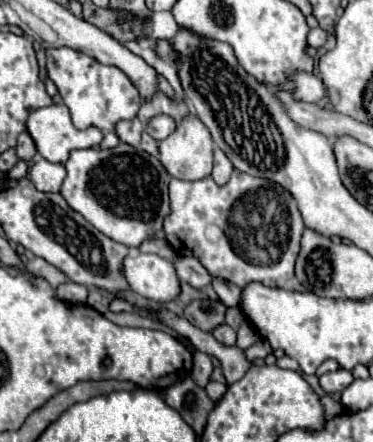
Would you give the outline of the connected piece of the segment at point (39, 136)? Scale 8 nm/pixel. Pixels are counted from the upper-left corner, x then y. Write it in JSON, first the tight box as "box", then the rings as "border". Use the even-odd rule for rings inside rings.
{"box":[28,104,102,164],"border":[[[50,104],[44,106],[40,110],[34,110],[28,116],[28,132],[34,138],[34,144],[38,144],[38,152],[42,158],[46,158],[48,162],[58,162],[64,164],[68,160],[68,154],[76,148],[96,148],[102,142],[102,132],[94,126],[86,128],[86,130],[78,130],[74,128],[72,120],[70,120],[70,112],[64,104]]]}

